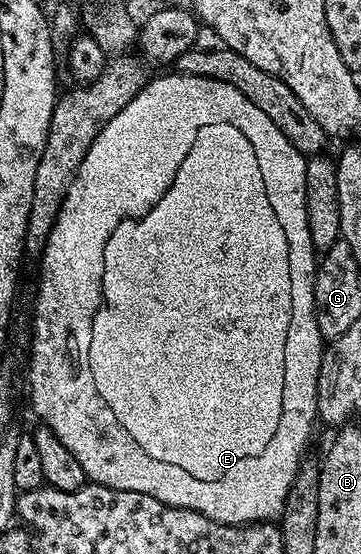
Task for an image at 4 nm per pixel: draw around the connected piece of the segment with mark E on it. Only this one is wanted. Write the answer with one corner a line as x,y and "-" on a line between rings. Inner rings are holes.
172,73
173,75
161,75
158,79
150,78
141,92
95,137
91,149
87,149
87,157
79,165
67,193
63,197
63,205
57,214
55,225
45,242
45,249
39,256
41,262
41,276
37,279
37,300
33,303
33,348
29,351
29,399
33,402
33,411
42,419
44,426
55,437
59,439
79,461
83,467
83,473
90,484
99,487
110,487
116,491
130,491
131,493
143,493
147,497
155,497
155,501
165,503
168,507
182,507
197,511
201,515
206,515
211,521
216,523
227,523
230,527
240,527
242,525
252,525
273,521
280,516
284,507
285,498
292,485
293,478
297,475
302,466
301,454
305,451
305,446
309,443
309,430
315,424
317,414
317,378
319,377
319,365
321,364
321,352
323,350
323,340
319,329
313,331
313,324
309,323
309,305
313,302
313,283
285,283
285,251
315,251
309,230
307,229
307,209
305,208
305,164
306,156
298,151
288,137
279,133
275,125
262,113
235,85
227,85
223,81
208,79
202,75
183,75
-
181,171
185,174
185,191
193,198
193,207
186,211
149,211
173,186
177,183
-
125,227
138,227
134,235
124,235

